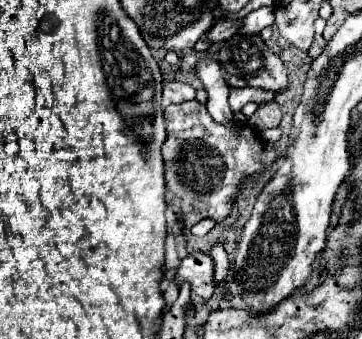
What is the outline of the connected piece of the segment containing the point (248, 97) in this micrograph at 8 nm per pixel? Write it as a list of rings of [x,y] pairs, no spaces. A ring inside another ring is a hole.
[[[231,88],[231,98],[229,98],[229,104],[231,104],[231,110],[233,112],[239,112],[247,102],[257,102],[257,104],[263,104],[263,102],[271,102],[275,100],[275,96],[271,92],[257,92],[255,88]]]

